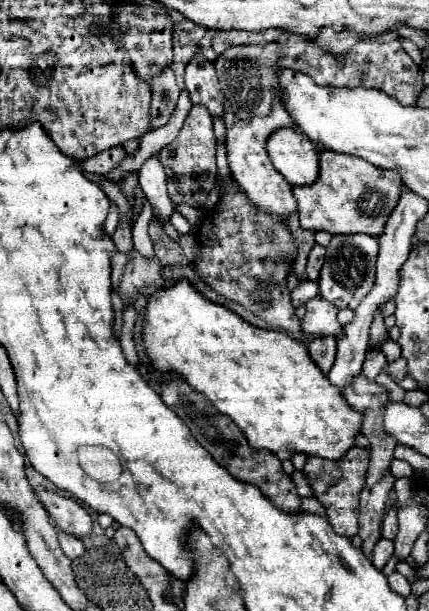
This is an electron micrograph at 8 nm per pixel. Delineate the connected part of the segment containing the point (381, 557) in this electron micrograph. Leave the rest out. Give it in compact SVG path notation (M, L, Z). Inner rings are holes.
M380 538L378 544L374 546L374 552L372 552L372 564L382 570L386 566L386 562L390 560L392 556L392 540L386 540L386 538Z

